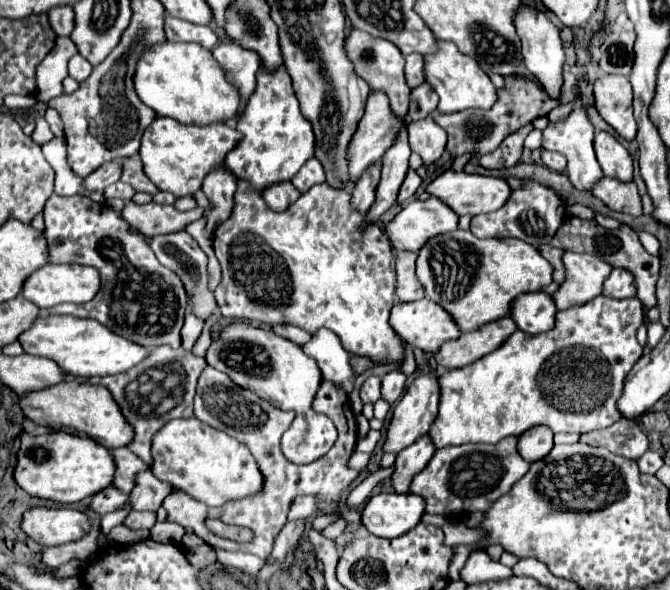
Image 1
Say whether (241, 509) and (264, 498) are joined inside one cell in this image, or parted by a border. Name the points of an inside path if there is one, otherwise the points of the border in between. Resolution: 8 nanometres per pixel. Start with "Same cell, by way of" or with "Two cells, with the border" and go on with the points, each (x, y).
Same cell, by way of (252, 507)

